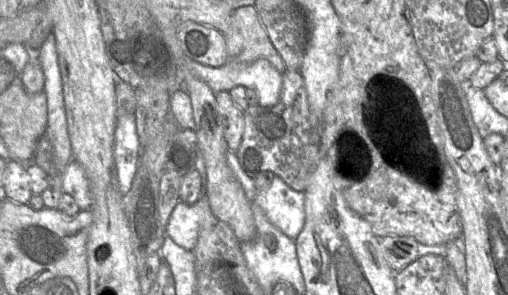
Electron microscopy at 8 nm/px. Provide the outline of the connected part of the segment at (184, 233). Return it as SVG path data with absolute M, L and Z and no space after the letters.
M199 148L196 155L196 168L203 179L203 196L192 205L179 201L165 228L166 236L170 237L178 246L190 251L197 244L199 231L205 217L212 214L205 195L206 170Z

